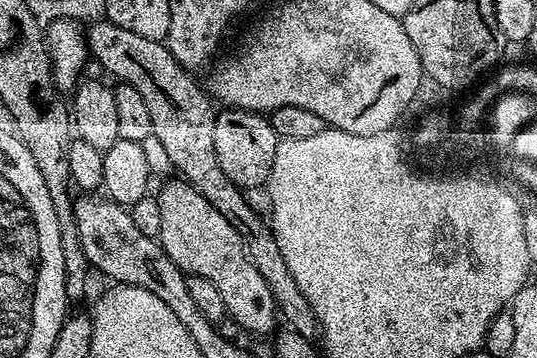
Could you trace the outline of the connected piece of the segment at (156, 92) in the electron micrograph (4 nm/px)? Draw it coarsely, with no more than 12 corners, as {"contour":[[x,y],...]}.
{"contour":[[108,19],[87,51],[143,97],[178,176],[243,237],[280,318],[317,318],[273,228],[215,157],[217,111],[162,41]]}

